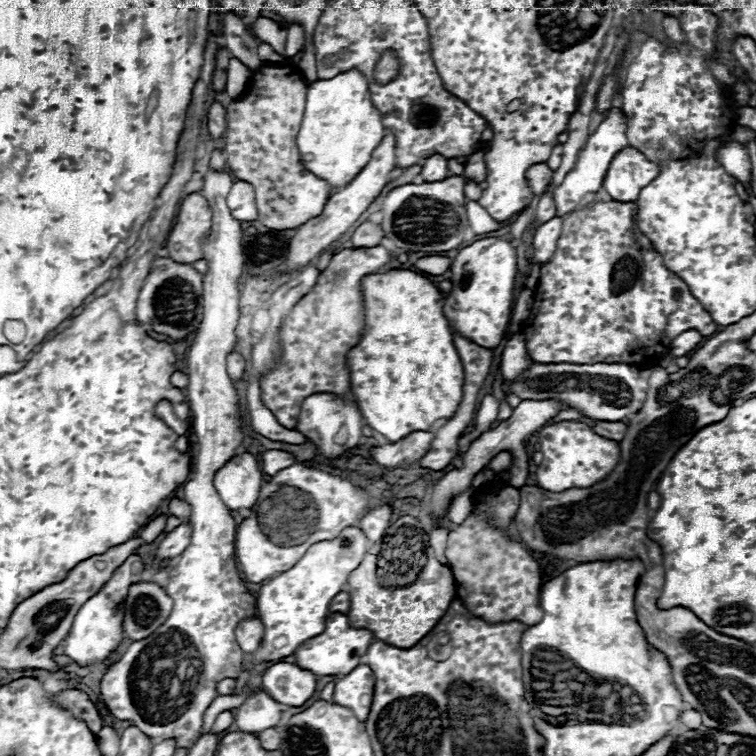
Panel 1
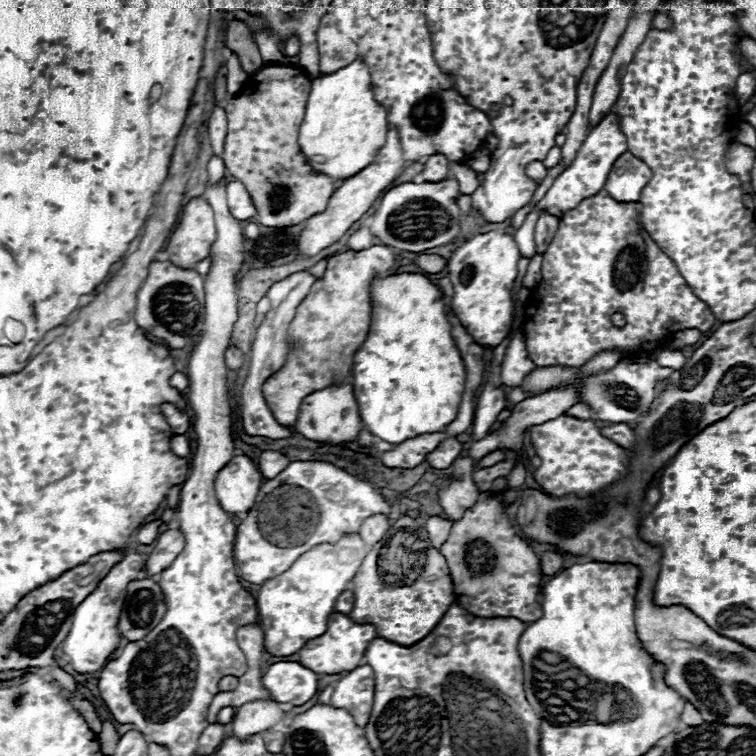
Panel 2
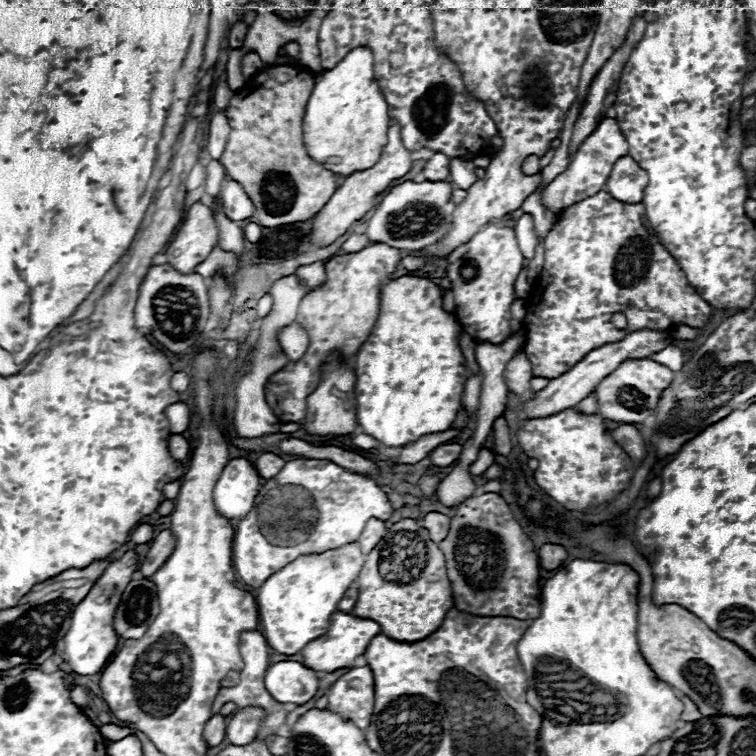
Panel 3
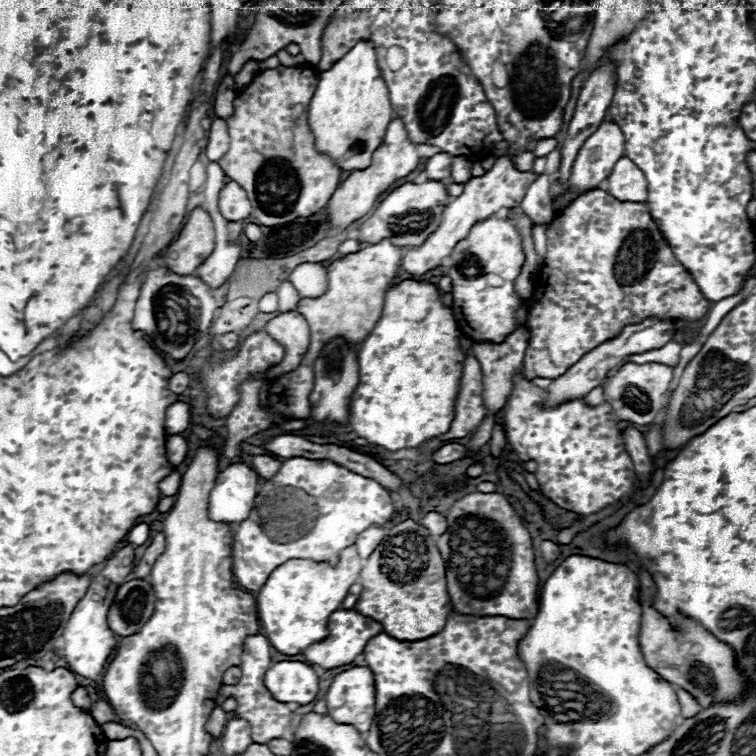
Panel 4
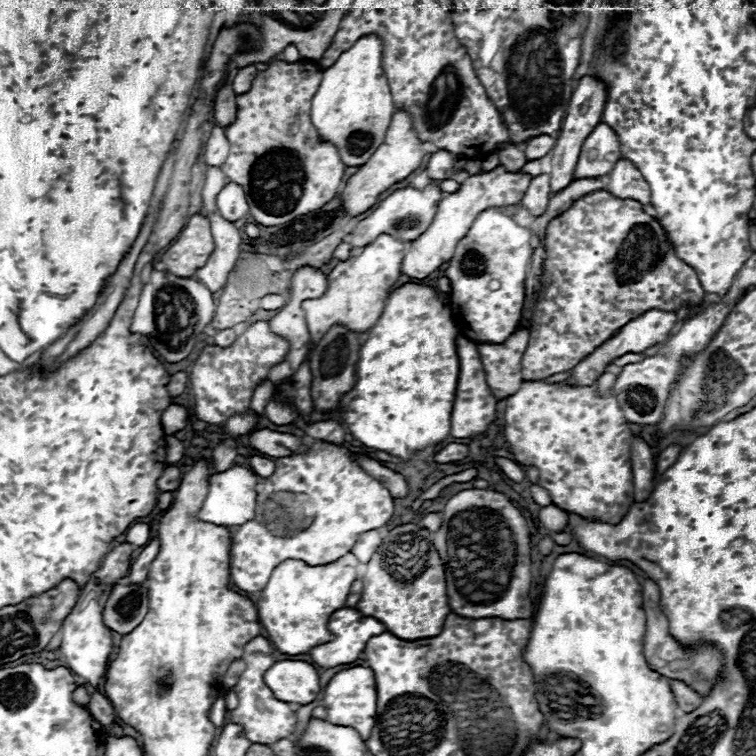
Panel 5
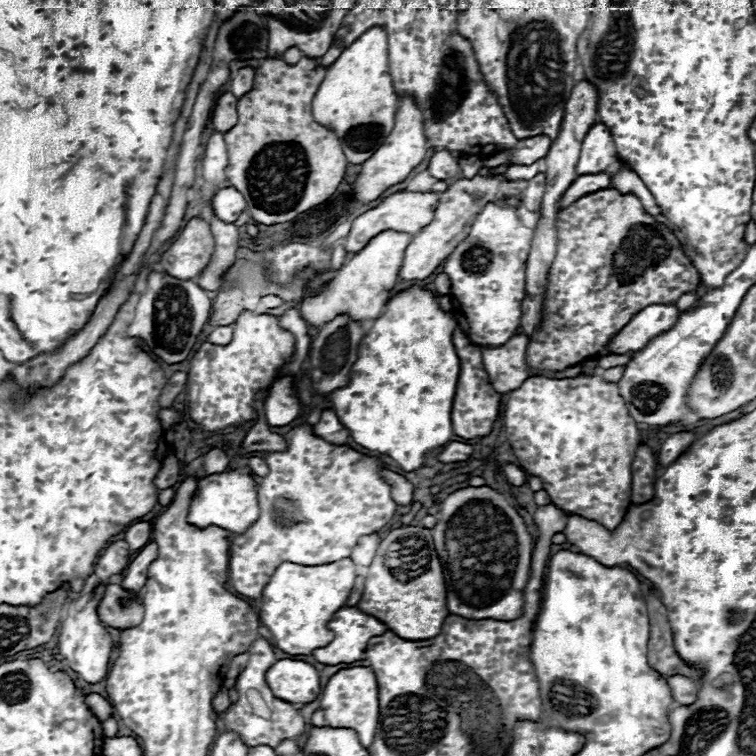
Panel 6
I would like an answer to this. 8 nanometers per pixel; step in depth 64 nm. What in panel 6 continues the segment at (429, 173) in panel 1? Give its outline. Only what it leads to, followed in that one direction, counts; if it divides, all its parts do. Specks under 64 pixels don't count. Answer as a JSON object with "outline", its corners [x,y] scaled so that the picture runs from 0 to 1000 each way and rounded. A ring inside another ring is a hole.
{"outline":[[[582,198],[569,209],[566,225],[577,238],[598,238],[606,233],[606,212],[593,198]]]}

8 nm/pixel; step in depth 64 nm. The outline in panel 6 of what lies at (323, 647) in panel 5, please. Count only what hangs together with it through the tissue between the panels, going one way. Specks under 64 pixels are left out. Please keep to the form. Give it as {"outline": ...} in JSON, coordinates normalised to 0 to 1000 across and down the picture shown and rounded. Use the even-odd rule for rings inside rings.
{"outline":[[[452,802],[447,810],[442,810],[434,831],[442,836],[442,847],[429,857],[418,857],[413,868],[437,881],[479,873],[487,847],[513,833],[508,823],[481,812],[471,802]]]}

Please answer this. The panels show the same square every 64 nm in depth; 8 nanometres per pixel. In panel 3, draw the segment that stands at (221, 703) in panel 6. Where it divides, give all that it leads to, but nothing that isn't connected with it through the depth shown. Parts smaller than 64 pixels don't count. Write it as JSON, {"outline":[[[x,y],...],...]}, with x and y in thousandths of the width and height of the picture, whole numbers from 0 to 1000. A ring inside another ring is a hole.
{"outline":[[[283,944],[270,960],[270,974],[275,987],[291,984],[296,979],[296,966],[299,966],[299,950],[294,944]]]}

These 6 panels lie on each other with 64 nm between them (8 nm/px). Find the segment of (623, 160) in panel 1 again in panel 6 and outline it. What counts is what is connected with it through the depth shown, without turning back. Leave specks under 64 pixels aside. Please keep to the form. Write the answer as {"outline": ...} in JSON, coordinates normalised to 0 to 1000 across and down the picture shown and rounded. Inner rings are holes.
{"outline":[[[828,217],[812,230],[812,243],[810,243],[810,249],[820,251],[823,257],[839,254],[839,257],[849,265],[854,280],[860,280],[862,286],[876,283],[876,278],[873,278],[873,272],[865,267],[865,259],[860,257],[860,251],[852,246],[852,241],[844,235],[844,230],[841,230],[836,222],[831,222]]]}

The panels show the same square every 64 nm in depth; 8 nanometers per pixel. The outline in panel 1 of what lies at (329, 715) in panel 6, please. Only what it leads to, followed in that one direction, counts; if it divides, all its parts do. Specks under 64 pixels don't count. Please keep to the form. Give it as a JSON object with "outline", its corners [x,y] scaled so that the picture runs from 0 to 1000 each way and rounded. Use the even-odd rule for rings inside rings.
{"outline":[[[476,878],[466,889],[460,889],[452,899],[444,902],[439,929],[463,937],[476,955],[484,955],[492,934],[492,918],[495,918],[495,892],[489,881]]]}

